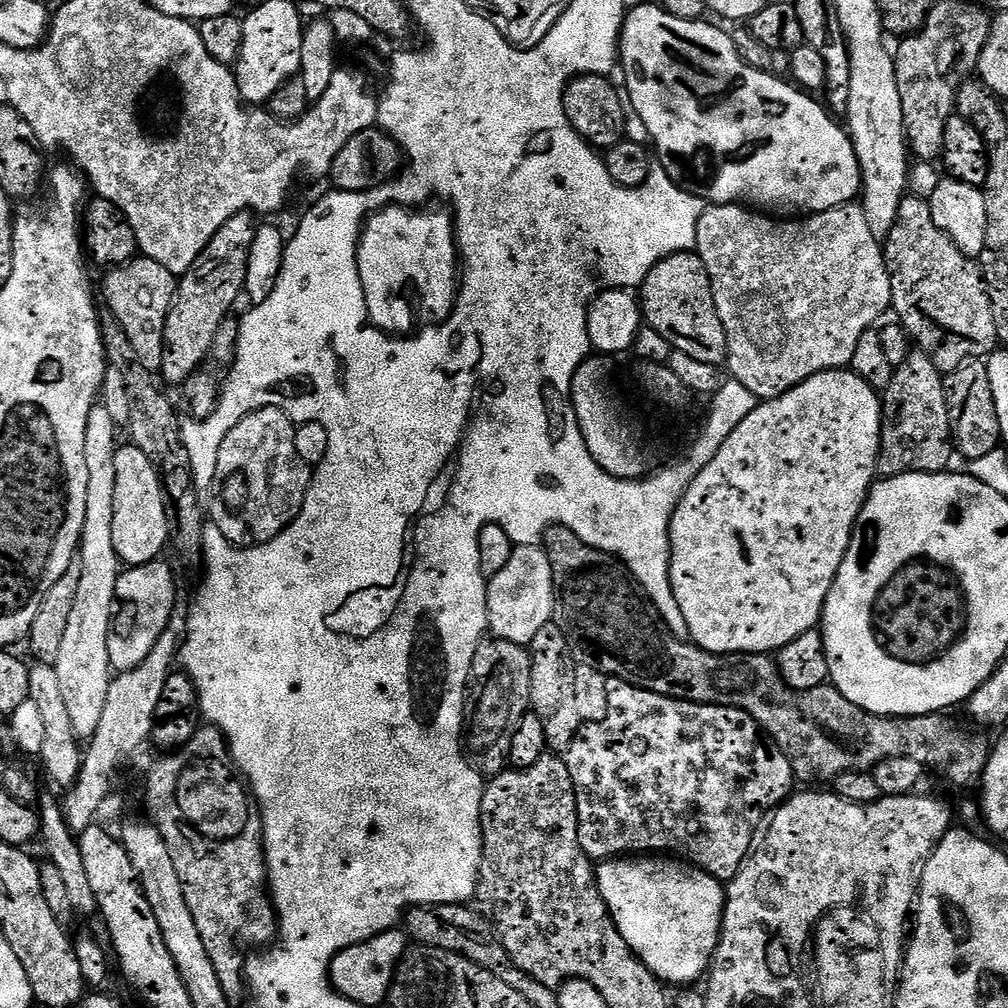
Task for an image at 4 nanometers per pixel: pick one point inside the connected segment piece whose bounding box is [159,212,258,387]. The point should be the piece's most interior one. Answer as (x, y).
(209, 290)

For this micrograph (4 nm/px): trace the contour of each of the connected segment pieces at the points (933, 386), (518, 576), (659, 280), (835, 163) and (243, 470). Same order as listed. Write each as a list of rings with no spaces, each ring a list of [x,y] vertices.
[[[913,350],[898,366],[890,386],[882,393],[884,421],[880,424],[881,477],[907,472],[943,472],[954,457],[952,423],[944,393],[944,376],[926,353]]]
[[[526,544],[513,547],[510,562],[488,580],[488,626],[497,640],[531,645],[534,634],[553,619],[556,591],[550,558],[543,547]]]
[[[695,251],[675,252],[657,262],[640,285],[638,299],[647,327],[658,330],[673,350],[690,354],[690,358],[698,358],[698,362],[717,366],[727,361],[726,330],[714,306],[712,283],[706,274],[706,266]]]
[[[646,2],[642,6],[638,6],[637,8],[628,8],[624,17],[624,25],[622,26],[622,30],[620,31],[620,54],[618,57],[618,64],[621,69],[624,67],[624,80],[626,83],[628,83],[628,92],[626,88],[626,100],[630,105],[631,111],[634,113],[634,116],[634,111],[636,111],[637,118],[640,119],[642,123],[644,123],[645,130],[648,131],[650,135],[652,135],[653,141],[651,140],[651,143],[654,145],[654,152],[658,157],[659,167],[663,168],[664,171],[668,173],[668,177],[671,180],[676,181],[676,183],[679,184],[685,192],[695,192],[701,200],[705,202],[711,202],[713,205],[735,204],[737,202],[748,202],[744,200],[752,200],[751,207],[753,209],[763,210],[768,214],[779,214],[784,218],[796,218],[801,214],[815,214],[817,212],[825,212],[826,210],[837,208],[838,206],[842,206],[843,204],[853,203],[853,201],[855,201],[862,192],[862,185],[860,183],[860,162],[856,157],[856,151],[854,150],[854,146],[852,145],[851,136],[848,135],[847,131],[845,131],[845,129],[841,127],[841,125],[839,128],[839,126],[836,125],[834,121],[832,121],[832,119],[834,119],[833,113],[829,111],[829,109],[825,107],[825,105],[821,103],[821,101],[820,105],[818,101],[811,100],[811,98],[813,97],[809,95],[807,91],[793,86],[787,79],[785,79],[786,81],[779,80],[779,78],[776,77],[776,74],[773,74],[772,72],[763,72],[762,70],[754,70],[753,68],[749,68],[746,62],[742,62],[742,58],[740,57],[738,50],[734,46],[731,35],[729,35],[727,31],[724,33],[722,29],[715,28],[715,26],[712,24],[707,24],[706,21],[707,19],[704,18],[698,20],[683,20],[682,18],[674,18],[674,14],[670,14],[659,3],[652,4],[652,2]]]
[[[260,408],[257,412],[246,414],[226,434],[222,446],[218,446],[218,470],[214,470],[214,482],[210,499],[206,508],[210,513],[211,523],[231,544],[238,548],[252,548],[255,544],[265,544],[278,534],[285,532],[298,518],[302,506],[306,502],[308,487],[312,481],[313,469],[302,457],[294,446],[296,424],[280,408]]]

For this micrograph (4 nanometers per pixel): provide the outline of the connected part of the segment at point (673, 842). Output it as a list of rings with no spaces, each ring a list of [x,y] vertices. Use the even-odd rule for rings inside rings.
[[[609,679],[608,689],[610,690],[610,710],[606,718],[597,724],[584,724],[566,753],[570,778],[574,782],[576,791],[578,842],[582,842],[582,850],[593,862],[624,858],[629,854],[671,854],[673,857],[704,869],[715,880],[721,882],[732,880],[753,851],[758,829],[765,823],[766,817],[793,795],[794,777],[786,754],[782,754],[780,747],[772,741],[771,736],[765,733],[760,723],[750,718],[750,714],[746,714],[740,708],[675,700],[669,696],[654,694],[650,690],[636,688],[633,684],[627,684],[621,680]]]

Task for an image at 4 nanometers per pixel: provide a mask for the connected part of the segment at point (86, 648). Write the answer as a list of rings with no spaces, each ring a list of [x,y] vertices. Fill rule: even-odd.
[[[102,406],[90,410],[90,418],[86,422],[86,522],[82,526],[78,549],[78,558],[82,562],[82,579],[66,625],[62,651],[58,654],[54,665],[58,682],[62,685],[62,698],[65,699],[66,710],[70,713],[70,722],[74,722],[74,734],[84,742],[88,742],[98,730],[98,722],[101,721],[102,710],[106,703],[107,688],[114,677],[108,635],[112,629],[116,587],[122,571],[120,559],[114,550],[114,454],[118,447],[116,433],[118,433],[117,424],[110,418],[108,410]]]

